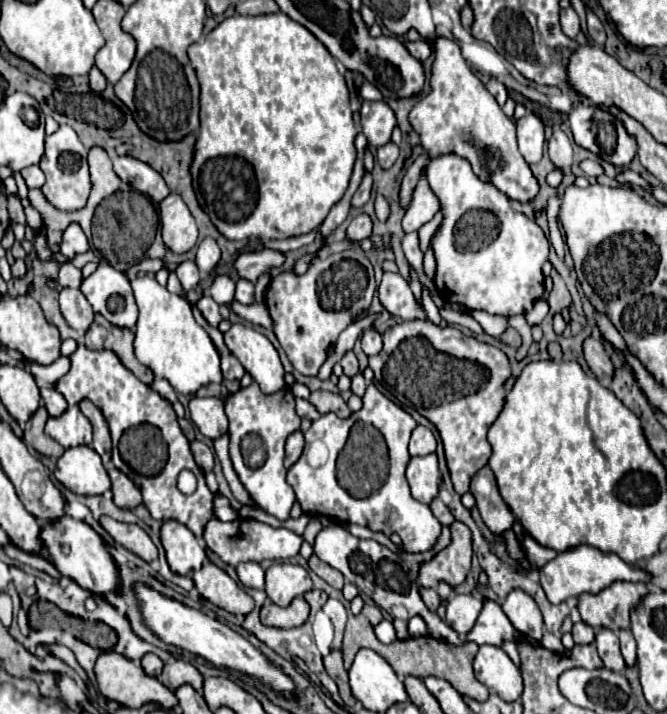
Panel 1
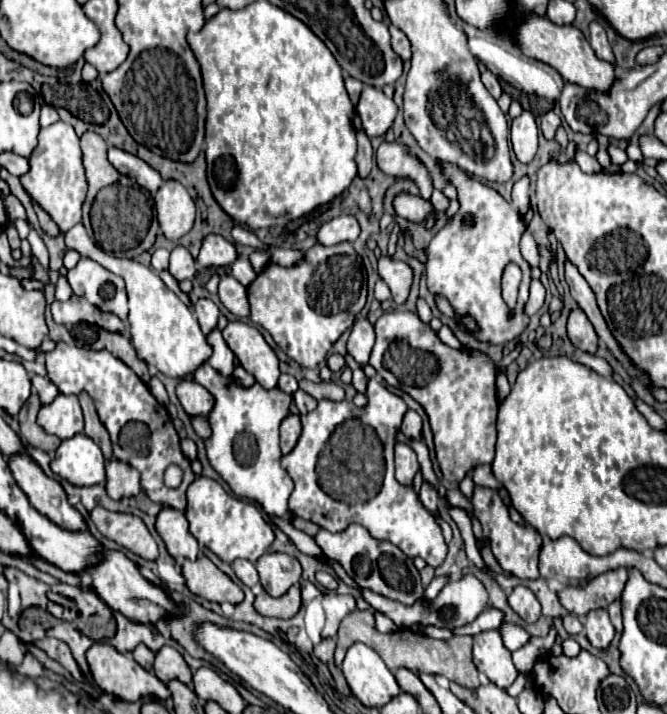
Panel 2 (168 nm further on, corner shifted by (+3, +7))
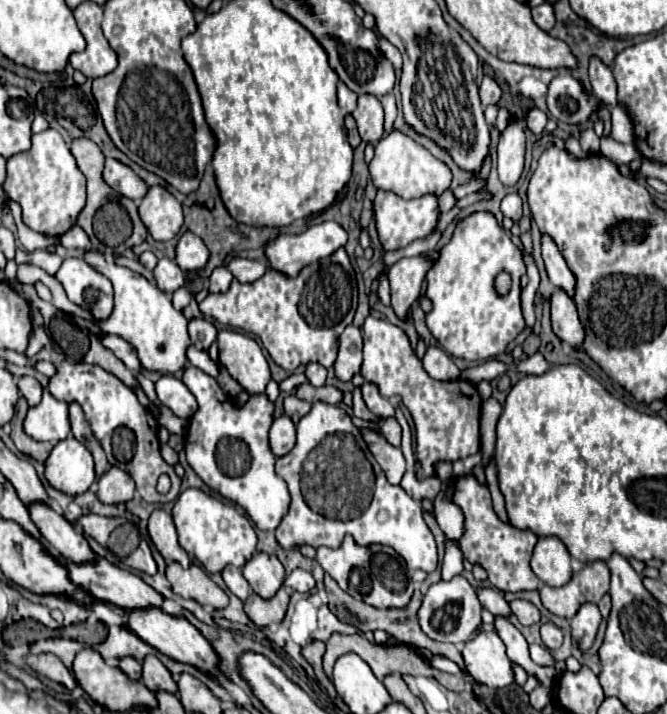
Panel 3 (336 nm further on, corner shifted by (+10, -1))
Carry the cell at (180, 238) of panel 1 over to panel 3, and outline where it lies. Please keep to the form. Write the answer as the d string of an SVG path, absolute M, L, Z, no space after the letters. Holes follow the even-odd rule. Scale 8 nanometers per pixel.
M150 187L138 213L154 241L174 239L184 223L182 205L166 187Z

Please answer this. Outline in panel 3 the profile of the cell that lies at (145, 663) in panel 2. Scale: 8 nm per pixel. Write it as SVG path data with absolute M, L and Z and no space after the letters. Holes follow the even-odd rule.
M124 657L120 661L120 669L130 677L130 679L140 679L142 677L142 665L136 661L136 659L130 659L130 657Z

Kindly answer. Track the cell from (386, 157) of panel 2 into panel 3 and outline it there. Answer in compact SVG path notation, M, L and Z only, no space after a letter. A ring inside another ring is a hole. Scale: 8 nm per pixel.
M392 131L390 135L386 135L378 141L376 155L370 161L370 175L378 189L392 191L404 199L416 199L416 197L422 197L428 193L442 195L452 181L452 173L444 163L440 163L436 157L432 157L428 149L420 147L410 137L406 137L398 131Z

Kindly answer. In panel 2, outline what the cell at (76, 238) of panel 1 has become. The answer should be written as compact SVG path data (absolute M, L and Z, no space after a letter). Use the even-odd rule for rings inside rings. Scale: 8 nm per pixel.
M77 223L71 231L65 233L65 243L69 249L75 249L83 257L97 261L111 273L121 275L125 279L127 297L129 297L129 317L127 317L129 333L131 333L131 341L135 345L139 359L143 359L147 365L157 367L167 377L183 379L211 357L211 347L197 319L193 317L189 307L173 291L165 287L161 277L151 267L145 267L133 259L119 258L105 253L95 241L89 239L81 223Z

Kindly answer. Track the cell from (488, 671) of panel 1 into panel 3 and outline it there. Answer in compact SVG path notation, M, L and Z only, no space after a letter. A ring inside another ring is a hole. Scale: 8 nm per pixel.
M482 631L470 639L462 649L462 657L466 671L482 685L498 689L514 681L506 647L496 631Z

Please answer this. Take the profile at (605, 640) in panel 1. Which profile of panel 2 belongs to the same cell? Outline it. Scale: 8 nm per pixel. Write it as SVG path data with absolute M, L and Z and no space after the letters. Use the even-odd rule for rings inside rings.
M593 609L583 617L583 627L585 627L585 635L589 639L589 643L595 649L607 649L613 635L615 635L615 627L607 615L605 609Z

